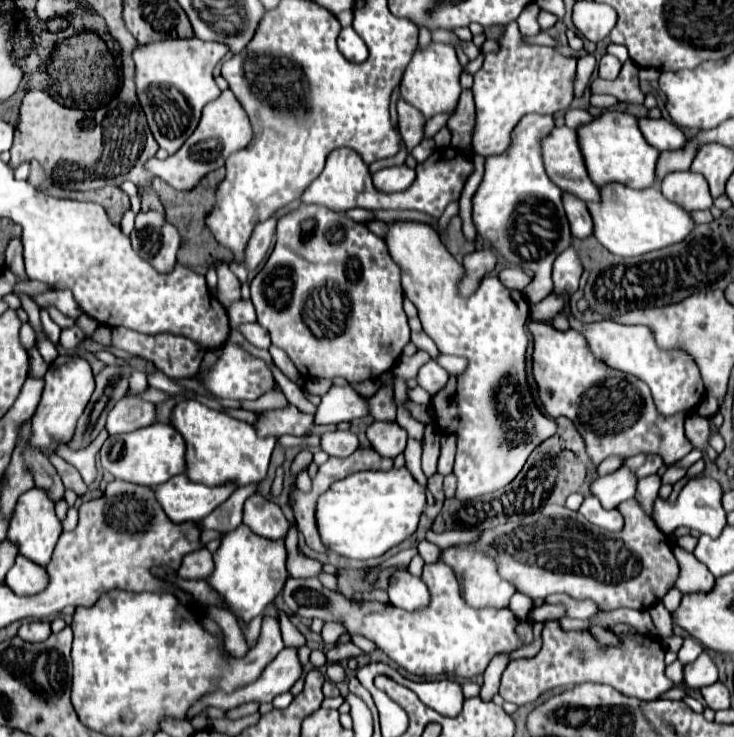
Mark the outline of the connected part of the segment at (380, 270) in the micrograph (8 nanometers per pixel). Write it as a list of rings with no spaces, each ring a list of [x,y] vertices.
[[[302,202],[296,210],[278,218],[276,246],[250,282],[250,292],[258,322],[270,332],[272,344],[286,350],[304,378],[342,376],[350,384],[378,378],[398,362],[402,348],[410,342],[408,318],[402,308],[400,268],[390,258],[386,242],[364,224],[352,222],[326,206]]]

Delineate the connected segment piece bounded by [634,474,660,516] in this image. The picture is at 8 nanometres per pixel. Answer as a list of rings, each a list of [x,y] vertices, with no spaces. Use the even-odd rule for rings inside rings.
[[[654,474],[654,476],[646,476],[646,478],[640,478],[638,484],[636,484],[636,494],[634,498],[638,500],[638,504],[646,510],[646,514],[652,516],[652,512],[648,512],[648,504],[654,504],[656,496],[658,496],[658,490],[660,490],[660,476]]]

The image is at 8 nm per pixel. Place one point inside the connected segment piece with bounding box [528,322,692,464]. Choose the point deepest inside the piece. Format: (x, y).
(614, 412)

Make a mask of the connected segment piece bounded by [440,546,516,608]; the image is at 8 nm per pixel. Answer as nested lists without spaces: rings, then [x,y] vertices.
[[[452,546],[452,548],[442,552],[440,560],[454,570],[454,574],[460,580],[460,586],[462,586],[462,598],[472,608],[484,608],[484,606],[502,608],[502,606],[508,606],[510,596],[516,592],[516,588],[510,582],[506,582],[504,578],[498,576],[494,560],[486,558],[480,550],[474,550],[472,546]]]

